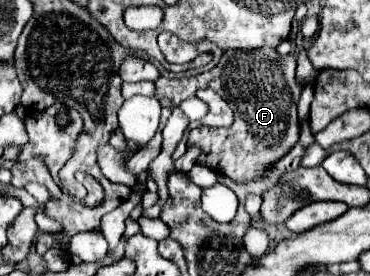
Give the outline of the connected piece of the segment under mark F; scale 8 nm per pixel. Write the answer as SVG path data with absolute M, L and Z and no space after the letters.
M275 48L231 50L225 52L219 64L209 72L175 80L159 76L155 80L155 96L167 96L175 104L179 104L185 98L195 96L199 88L221 92L233 110L235 122L229 128L193 128L189 132L187 146L199 146L201 154L197 158L197 164L205 164L207 168L237 182L247 182L265 176L271 164L285 156L299 140L297 102L303 84L295 80L295 68L295 56L279 56Z

